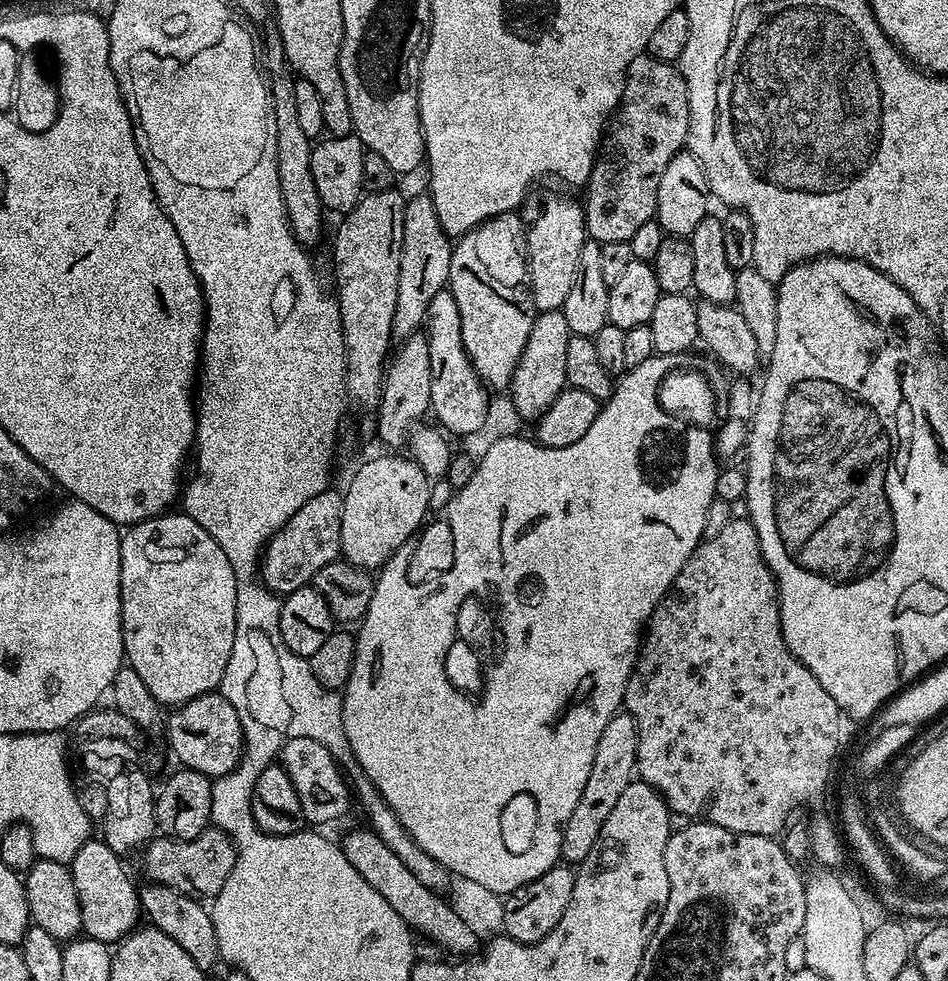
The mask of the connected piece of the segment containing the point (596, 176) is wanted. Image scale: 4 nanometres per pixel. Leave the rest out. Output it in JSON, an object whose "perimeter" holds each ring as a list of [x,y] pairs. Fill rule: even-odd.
{"perimeter":[[[647,54],[634,58],[634,62],[630,62],[630,66],[624,74],[624,92],[620,96],[620,106],[616,109],[610,123],[607,125],[602,137],[600,151],[596,154],[596,161],[594,162],[592,173],[586,185],[588,197],[583,197],[582,200],[584,227],[587,235],[591,237],[591,239],[598,241],[600,245],[606,242],[632,242],[635,241],[635,236],[638,235],[648,223],[650,225],[653,223],[656,215],[656,203],[658,202],[658,182],[662,182],[662,174],[666,170],[666,166],[670,164],[670,158],[674,158],[677,152],[681,151],[681,149],[687,145],[689,126],[690,106],[688,105],[688,91],[686,90],[686,82],[679,67],[677,67],[675,63],[659,60]]]}

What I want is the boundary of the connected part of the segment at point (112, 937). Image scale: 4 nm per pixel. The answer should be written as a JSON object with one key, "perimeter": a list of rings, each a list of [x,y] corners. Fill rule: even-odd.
{"perimeter":[[[90,838],[85,842],[82,850],[78,850],[71,862],[74,890],[78,890],[78,902],[82,910],[82,932],[89,940],[112,946],[123,940],[141,923],[138,888],[136,884],[132,885],[124,863],[100,838]]]}

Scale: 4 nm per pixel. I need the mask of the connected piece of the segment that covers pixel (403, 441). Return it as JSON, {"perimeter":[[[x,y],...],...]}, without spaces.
{"perimeter":[[[417,334],[411,336],[410,339],[403,341],[399,345],[400,348],[391,353],[390,363],[387,365],[384,374],[384,391],[380,394],[380,402],[378,411],[374,416],[374,432],[384,444],[389,444],[389,449],[400,450],[409,443],[409,436],[414,428],[421,423],[425,418],[426,413],[430,408],[430,346],[428,345],[427,335]]]}

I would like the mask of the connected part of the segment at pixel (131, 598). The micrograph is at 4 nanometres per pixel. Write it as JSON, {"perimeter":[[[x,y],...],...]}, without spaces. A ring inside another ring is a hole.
{"perimeter":[[[169,510],[162,516],[155,516],[149,520],[140,520],[131,525],[121,535],[121,630],[124,639],[124,655],[127,667],[132,668],[142,682],[146,682],[146,690],[154,694],[154,698],[162,706],[179,706],[198,698],[207,692],[217,691],[222,682],[222,674],[226,674],[226,662],[230,662],[230,654],[234,650],[234,630],[236,629],[236,575],[230,558],[226,558],[222,546],[194,522],[194,518],[181,514],[176,510]]]}

